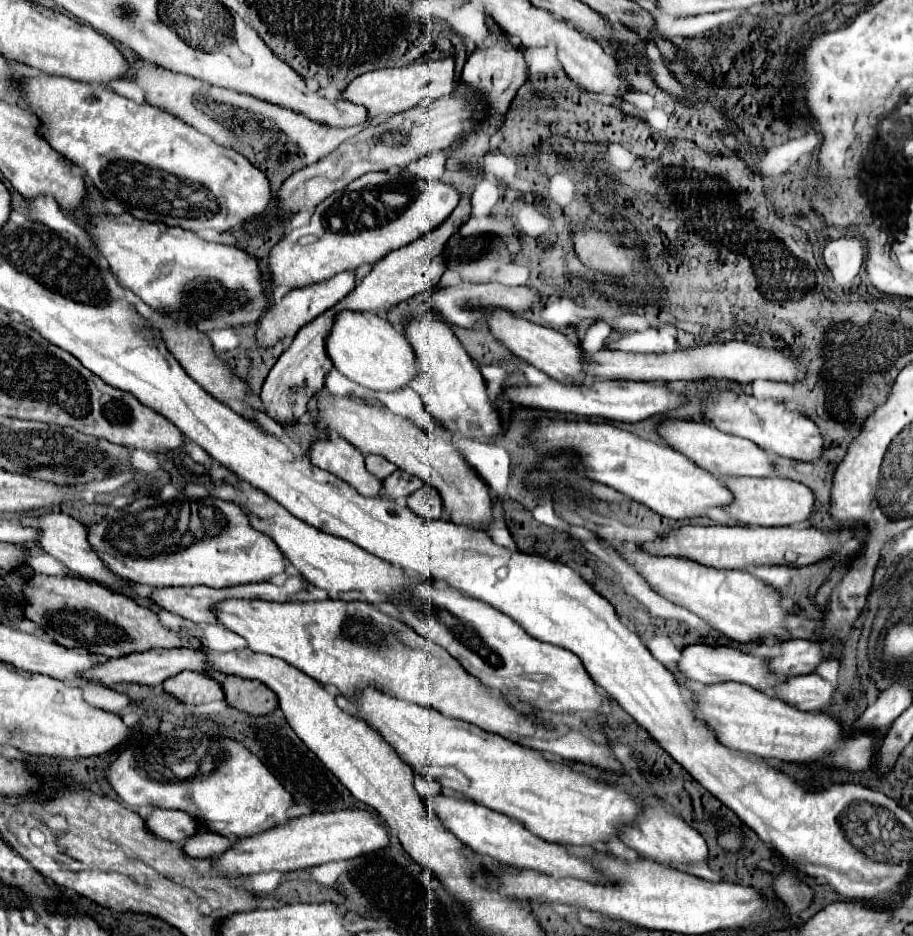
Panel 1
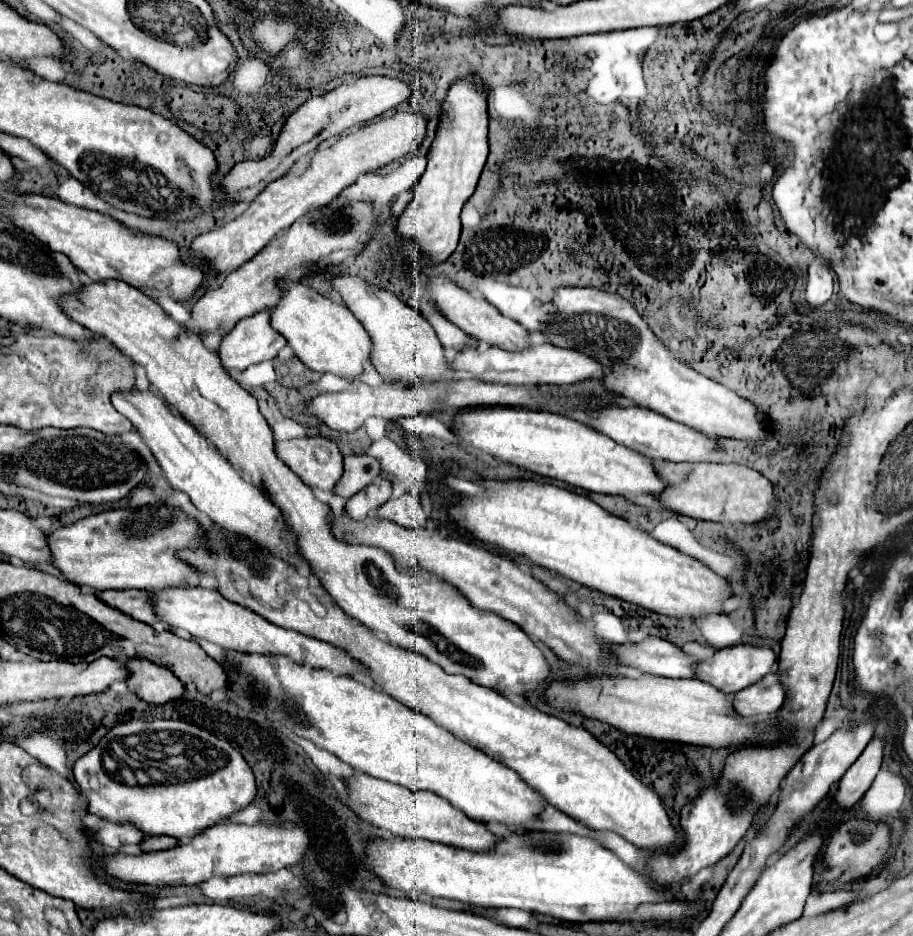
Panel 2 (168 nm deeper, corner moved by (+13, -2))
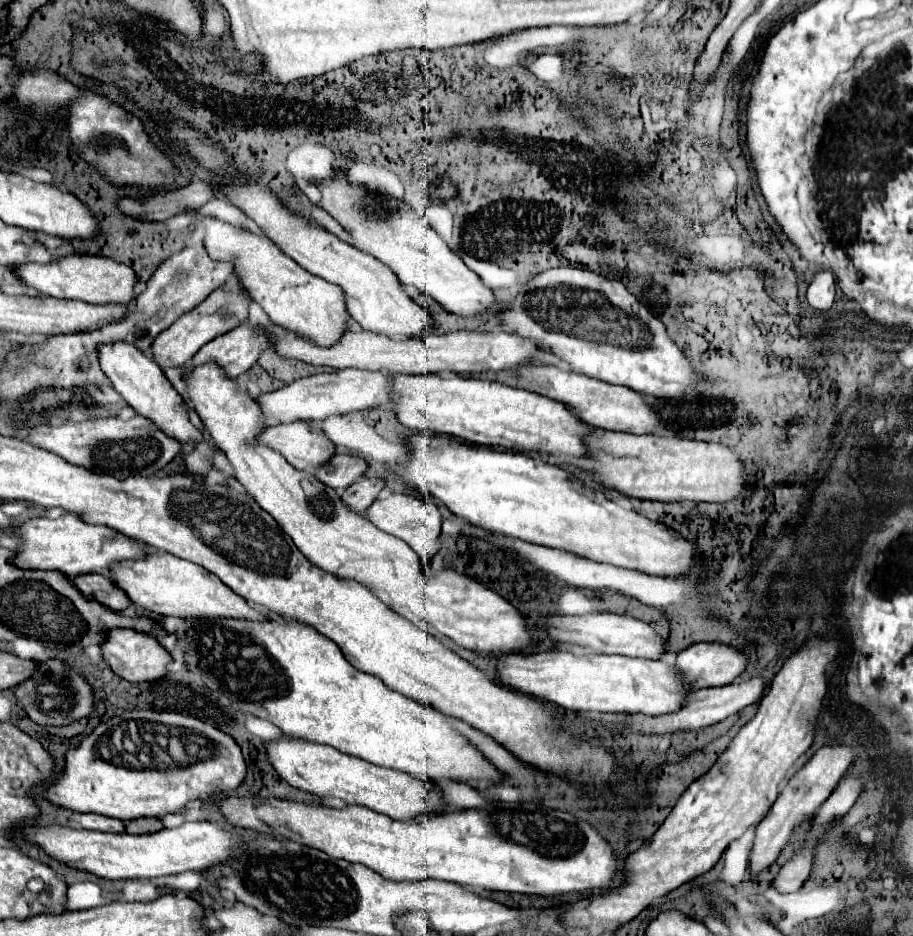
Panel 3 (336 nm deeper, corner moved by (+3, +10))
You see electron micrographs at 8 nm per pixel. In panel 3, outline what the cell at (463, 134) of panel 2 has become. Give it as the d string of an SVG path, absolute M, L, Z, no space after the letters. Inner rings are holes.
M440 180L440 184L434 188L434 192L432 192L432 196L436 196L436 198L444 198L444 200L448 200L448 198L452 198L452 196L456 196L456 188L454 188L454 184L450 182L450 180Z

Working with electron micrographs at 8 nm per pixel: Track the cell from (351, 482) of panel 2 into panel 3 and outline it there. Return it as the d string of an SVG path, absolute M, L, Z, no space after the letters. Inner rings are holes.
M336 454L326 464L316 468L316 478L330 486L330 488L348 488L352 482L356 482L366 470L366 462L362 458Z

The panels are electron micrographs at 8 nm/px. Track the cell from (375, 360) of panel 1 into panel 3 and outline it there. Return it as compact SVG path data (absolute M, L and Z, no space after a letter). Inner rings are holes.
M194 210L192 214L196 218L190 228L196 230L204 226L204 248L208 256L218 262L232 262L240 286L256 304L262 306L262 310L274 324L306 336L318 346L332 346L340 340L342 332L346 332L348 312L342 290L336 284L318 280L318 276L312 276L304 268L300 268L292 258L284 256L274 246L274 242L266 240L266 236L248 232L214 216L204 216L198 210Z

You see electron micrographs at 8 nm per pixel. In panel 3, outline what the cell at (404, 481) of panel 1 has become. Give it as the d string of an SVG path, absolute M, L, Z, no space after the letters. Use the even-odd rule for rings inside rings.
M360 478L342 492L342 502L354 512L366 512L366 508L376 500L384 482L378 478Z

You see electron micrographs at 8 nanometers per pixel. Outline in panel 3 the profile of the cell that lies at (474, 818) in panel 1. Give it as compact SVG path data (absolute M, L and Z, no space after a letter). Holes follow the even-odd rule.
M284 736L278 740L264 742L264 748L270 766L278 772L282 780L286 780L294 788L316 794L320 798L334 796L344 800L346 804L366 806L374 812L386 814L396 820L412 820L420 814L440 812L446 808L440 794L434 800L430 798L426 782L406 776L402 772L378 768L376 764L366 764L366 760L358 760L356 756L346 756L336 748L326 748L324 744L314 744L310 740Z

